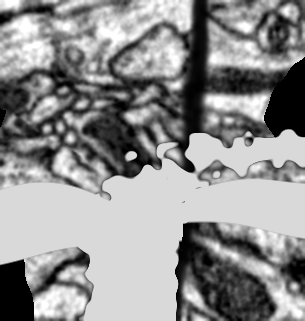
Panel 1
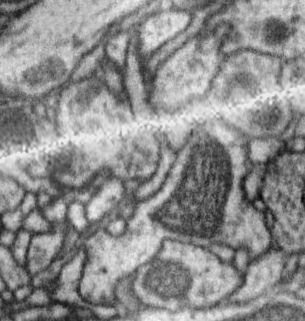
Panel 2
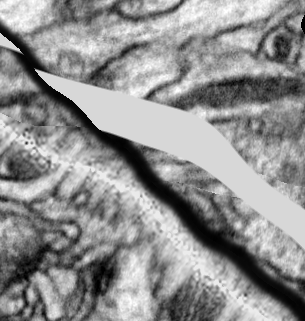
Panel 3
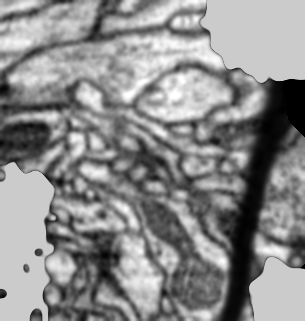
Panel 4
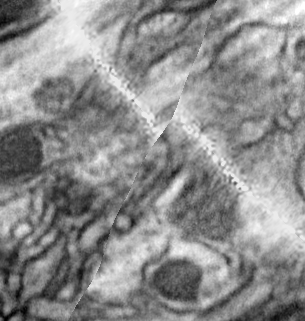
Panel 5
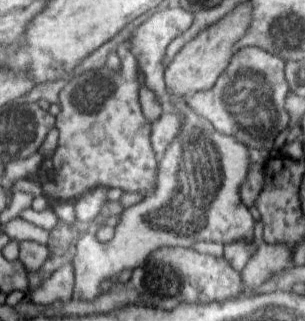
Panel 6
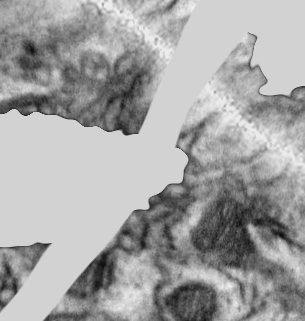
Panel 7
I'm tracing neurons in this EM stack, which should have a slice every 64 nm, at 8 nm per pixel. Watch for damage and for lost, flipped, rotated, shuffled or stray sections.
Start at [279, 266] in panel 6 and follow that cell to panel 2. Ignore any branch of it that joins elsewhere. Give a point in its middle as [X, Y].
[268, 271]

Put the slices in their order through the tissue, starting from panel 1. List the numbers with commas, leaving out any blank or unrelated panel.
1, 4, 3, 7, 5, 2, 6

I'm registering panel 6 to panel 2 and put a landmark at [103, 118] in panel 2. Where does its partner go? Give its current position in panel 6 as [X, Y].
[109, 112]

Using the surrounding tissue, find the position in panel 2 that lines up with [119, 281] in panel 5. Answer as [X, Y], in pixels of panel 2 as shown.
[112, 281]

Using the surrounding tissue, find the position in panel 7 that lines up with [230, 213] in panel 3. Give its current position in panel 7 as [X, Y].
[263, 204]

